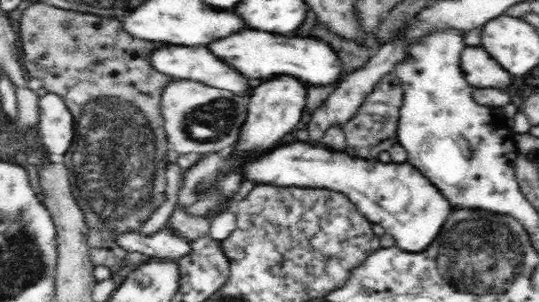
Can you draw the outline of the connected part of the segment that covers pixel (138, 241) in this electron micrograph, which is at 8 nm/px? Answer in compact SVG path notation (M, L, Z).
M167 224L153 234L125 233L124 236L117 237L117 244L128 252L143 253L145 259L162 258L178 261L191 252L191 242L178 237Z

